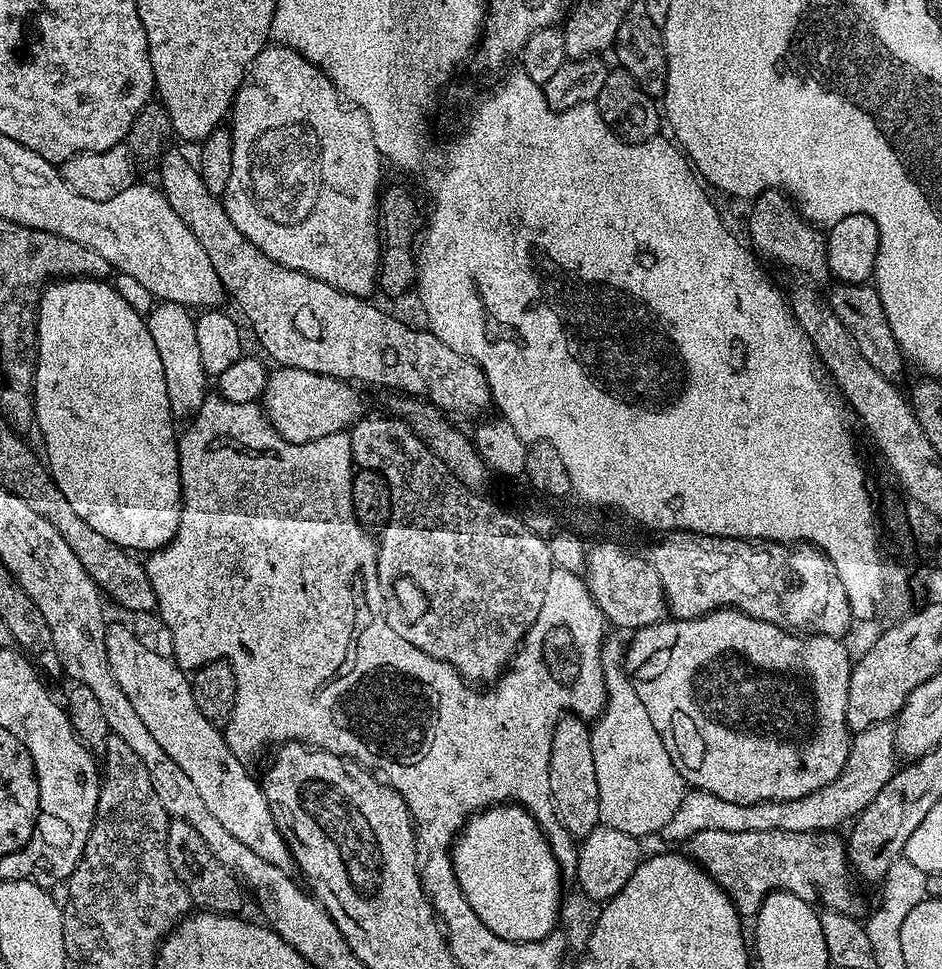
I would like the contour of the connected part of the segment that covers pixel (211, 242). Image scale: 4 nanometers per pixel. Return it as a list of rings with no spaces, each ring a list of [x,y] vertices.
[[[165,151],[159,157],[159,168],[158,187],[163,192],[166,202],[170,202],[170,210],[174,210],[174,214],[178,214],[182,222],[186,222],[186,230],[190,230],[198,246],[206,250],[227,299],[233,300],[240,307],[240,312],[248,319],[257,342],[264,347],[263,355],[269,361],[277,360],[275,363],[281,368],[310,370],[323,376],[332,376],[335,380],[355,382],[357,385],[377,384],[380,388],[409,392],[412,395],[409,397],[419,398],[449,417],[480,416],[487,408],[493,407],[492,387],[484,377],[484,371],[474,361],[458,354],[458,350],[450,350],[450,346],[446,346],[442,338],[423,327],[407,328],[390,313],[368,304],[372,302],[367,299],[346,294],[318,278],[310,278],[304,272],[290,270],[266,258],[240,233],[234,222],[230,222],[223,203],[214,194],[210,194],[210,190],[206,190],[199,167],[192,165],[191,168],[182,153]]]

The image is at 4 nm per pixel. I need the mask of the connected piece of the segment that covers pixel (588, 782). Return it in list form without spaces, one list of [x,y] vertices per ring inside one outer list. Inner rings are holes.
[[[561,715],[553,730],[553,738],[550,741],[548,781],[556,816],[573,838],[588,836],[590,830],[600,827],[598,774],[594,774],[592,734],[589,725],[578,716]]]

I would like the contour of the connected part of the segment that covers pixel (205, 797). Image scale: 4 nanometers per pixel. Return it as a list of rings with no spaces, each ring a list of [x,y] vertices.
[[[109,623],[104,630],[104,642],[114,682],[118,682],[122,694],[130,698],[130,706],[134,706],[138,718],[142,718],[142,723],[146,726],[146,730],[150,730],[150,735],[158,741],[158,746],[162,746],[162,750],[166,750],[166,754],[170,754],[170,758],[178,762],[178,767],[186,773],[186,778],[194,782],[202,802],[206,802],[206,810],[210,810],[210,814],[218,818],[218,822],[222,822],[226,834],[234,834],[234,838],[238,838],[242,846],[254,850],[258,858],[270,862],[270,866],[276,866],[278,870],[291,873],[294,861],[288,843],[282,838],[270,814],[270,808],[257,777],[255,780],[254,777],[248,776],[247,770],[244,769],[247,768],[245,761],[238,759],[230,750],[230,746],[224,741],[223,731],[217,725],[206,722],[206,718],[202,718],[202,710],[198,710],[198,705],[194,702],[192,682],[186,675],[185,669],[176,667],[167,655],[164,657],[162,653],[147,648],[124,624]]]

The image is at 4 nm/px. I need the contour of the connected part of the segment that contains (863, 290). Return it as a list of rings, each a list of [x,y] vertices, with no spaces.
[[[841,284],[828,294],[828,306],[834,310],[835,317],[845,327],[855,342],[855,346],[862,353],[862,358],[869,362],[874,370],[889,378],[897,378],[904,372],[906,357],[900,351],[898,342],[890,330],[890,322],[882,310],[882,298],[875,287],[868,284]]]

